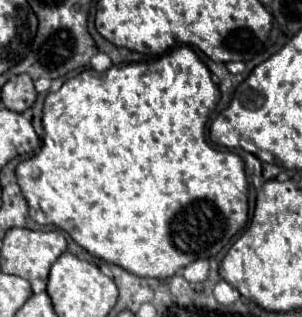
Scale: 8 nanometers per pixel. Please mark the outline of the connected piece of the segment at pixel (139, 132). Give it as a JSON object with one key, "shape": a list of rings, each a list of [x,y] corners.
{"shape":[[[187,45],[175,47],[161,57],[145,63],[121,63],[113,65],[107,71],[99,73],[93,69],[85,69],[79,75],[71,77],[63,83],[63,87],[57,93],[49,93],[43,107],[43,145],[37,155],[33,155],[27,161],[21,161],[17,165],[17,183],[29,203],[29,217],[41,225],[55,225],[71,235],[71,239],[81,245],[85,251],[89,251],[93,257],[99,257],[107,263],[119,265],[125,271],[139,275],[139,277],[157,277],[165,279],[175,275],[179,269],[183,269],[187,263],[195,259],[209,259],[215,257],[247,223],[247,177],[245,177],[245,165],[239,155],[221,148],[217,149],[207,145],[205,141],[205,128],[211,109],[217,105],[221,93],[217,85],[211,79],[209,69],[201,59],[195,55],[195,51]]]}

